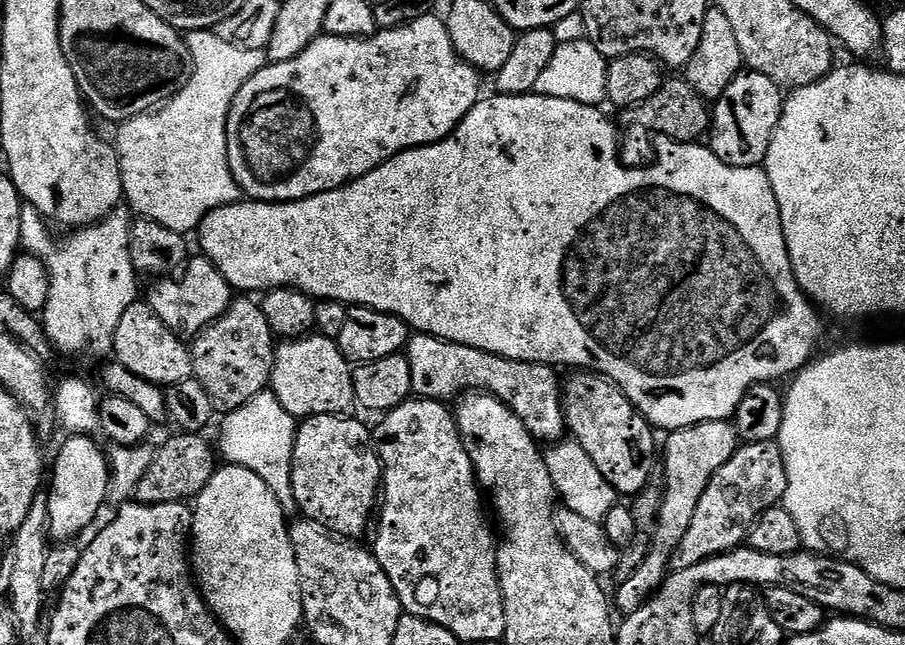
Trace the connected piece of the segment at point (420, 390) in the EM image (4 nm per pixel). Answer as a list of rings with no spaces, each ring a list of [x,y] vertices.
[[[423,334],[409,339],[406,355],[412,390],[417,397],[452,402],[465,394],[486,392],[489,396],[497,396],[538,442],[556,442],[565,435],[562,380],[556,377],[555,367],[507,360],[486,350],[474,350],[474,346],[462,346]]]

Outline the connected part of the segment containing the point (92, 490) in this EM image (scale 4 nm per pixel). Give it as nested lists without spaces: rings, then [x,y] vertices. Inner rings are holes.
[[[69,435],[68,441],[56,456],[56,465],[50,468],[52,489],[46,492],[48,498],[48,535],[56,542],[72,542],[79,532],[92,524],[92,519],[105,506],[108,499],[109,463],[105,453],[96,449],[91,435]]]

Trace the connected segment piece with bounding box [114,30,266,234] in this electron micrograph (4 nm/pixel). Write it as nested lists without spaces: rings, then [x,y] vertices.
[[[215,31],[189,32],[186,36],[188,53],[192,56],[190,79],[171,100],[159,110],[123,121],[116,132],[114,147],[120,157],[120,173],[124,187],[124,200],[132,203],[137,217],[153,220],[170,230],[181,234],[195,233],[200,224],[215,208],[224,204],[235,204],[242,193],[228,165],[226,134],[228,133],[228,112],[234,98],[258,70],[266,63],[261,50],[246,50],[230,46],[216,36]]]

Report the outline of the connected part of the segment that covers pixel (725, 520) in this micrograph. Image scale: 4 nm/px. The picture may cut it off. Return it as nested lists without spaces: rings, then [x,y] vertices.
[[[776,440],[744,444],[737,448],[734,458],[730,458],[730,462],[726,462],[726,466],[710,478],[710,486],[706,486],[706,494],[702,494],[698,510],[694,510],[690,530],[686,530],[672,556],[671,571],[690,570],[690,566],[698,566],[698,562],[706,562],[706,558],[741,547],[758,517],[766,509],[777,507],[785,494],[786,470]]]

